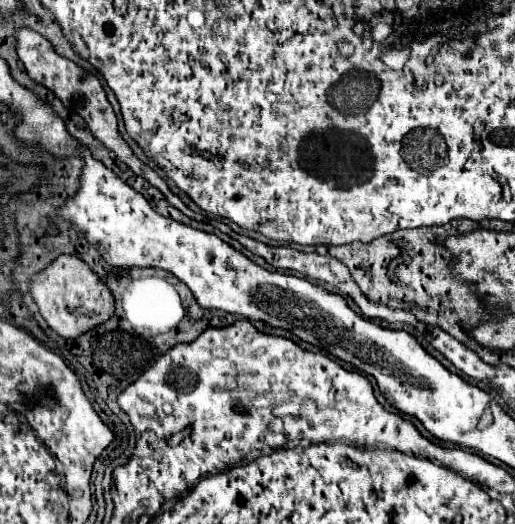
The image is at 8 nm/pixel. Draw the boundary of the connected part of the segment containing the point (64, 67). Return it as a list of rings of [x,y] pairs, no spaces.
[[[22,28],[22,30],[16,32],[16,38],[18,38],[18,56],[20,56],[20,60],[24,62],[28,76],[30,76],[34,82],[38,82],[38,84],[42,84],[44,88],[48,88],[50,92],[54,92],[54,94],[60,98],[60,102],[62,102],[70,112],[82,116],[82,118],[86,120],[90,132],[94,134],[94,138],[98,138],[106,148],[110,148],[112,152],[116,152],[116,156],[118,156],[124,164],[128,164],[128,168],[130,168],[134,174],[140,174],[140,176],[146,178],[152,186],[156,186],[156,188],[168,198],[168,202],[170,202],[172,206],[176,206],[176,208],[178,208],[180,212],[184,212],[188,218],[200,222],[208,222],[208,217],[203,216],[202,213],[190,210],[190,208],[182,202],[182,198],[180,198],[178,194],[174,194],[174,192],[168,188],[168,184],[166,184],[148,164],[144,164],[142,160],[138,160],[138,158],[134,156],[134,152],[130,150],[130,146],[124,142],[124,138],[122,138],[120,132],[118,132],[116,114],[114,114],[114,110],[112,110],[112,106],[110,106],[110,102],[108,102],[108,98],[106,98],[106,92],[104,92],[104,88],[102,88],[102,82],[100,82],[100,78],[98,78],[96,74],[90,74],[90,72],[86,72],[84,68],[80,68],[76,62],[72,62],[72,60],[68,60],[68,58],[64,58],[64,56],[58,56],[58,54],[54,52],[52,44],[50,44],[44,36],[40,36],[38,32],[34,32],[34,30]]]

